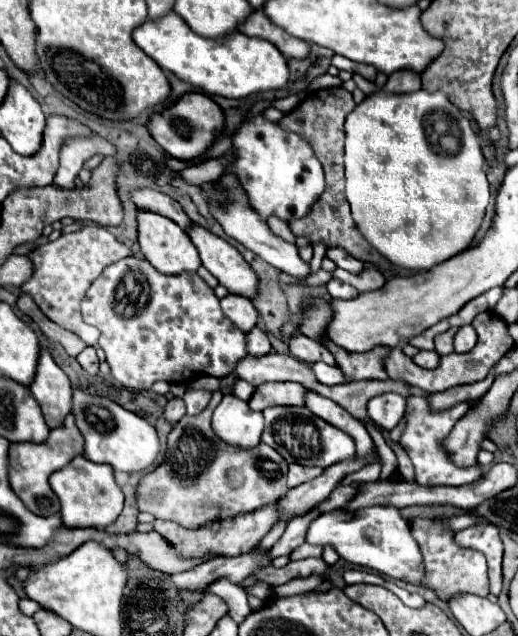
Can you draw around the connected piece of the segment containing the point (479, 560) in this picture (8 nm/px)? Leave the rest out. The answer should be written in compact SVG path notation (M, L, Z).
M414 519L410 521L412 535L420 545L426 577L422 581L424 587L430 587L438 593L442 601L454 593L474 593L480 597L488 595L488 573L486 573L486 557L472 549L462 549L452 541L454 531L444 523L436 523L434 519Z

